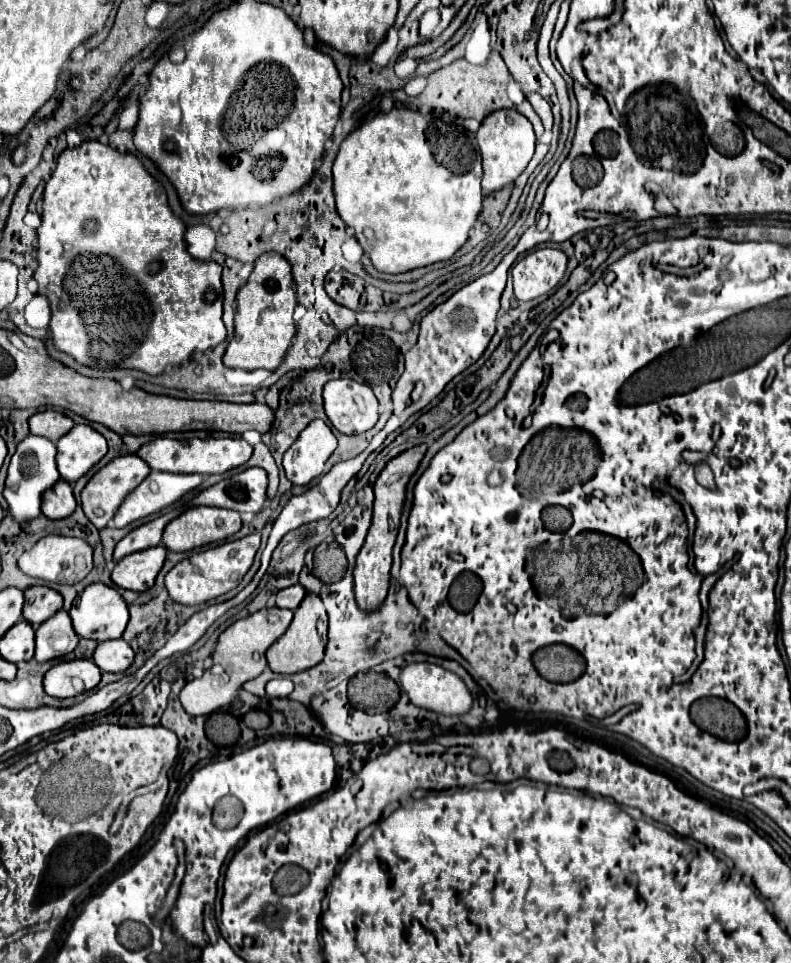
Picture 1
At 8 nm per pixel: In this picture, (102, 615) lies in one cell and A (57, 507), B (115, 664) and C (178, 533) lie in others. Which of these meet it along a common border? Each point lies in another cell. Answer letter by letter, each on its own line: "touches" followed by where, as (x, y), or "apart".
A: apart
B: touches (109, 639)
C: apart

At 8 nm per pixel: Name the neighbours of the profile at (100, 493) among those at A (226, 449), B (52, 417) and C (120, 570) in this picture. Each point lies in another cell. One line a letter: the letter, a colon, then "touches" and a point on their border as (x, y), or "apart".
A: touches (144, 461)
B: apart
C: apart

